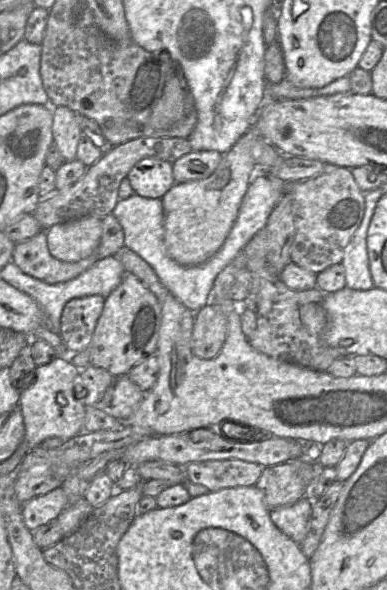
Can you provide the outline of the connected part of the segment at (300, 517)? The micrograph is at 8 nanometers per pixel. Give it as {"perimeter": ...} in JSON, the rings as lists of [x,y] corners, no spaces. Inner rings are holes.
{"perimeter":[[[307,495],[296,503],[270,510],[276,527],[297,544],[305,539],[311,520],[313,500]]]}

